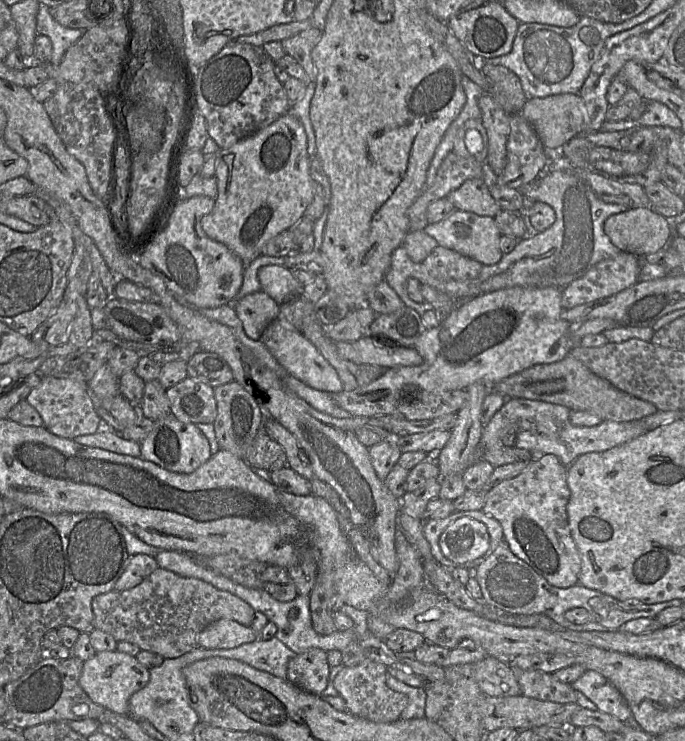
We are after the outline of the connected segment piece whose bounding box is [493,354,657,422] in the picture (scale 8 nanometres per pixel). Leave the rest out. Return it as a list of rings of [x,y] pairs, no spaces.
[[[571,354],[561,361],[539,364],[505,378],[493,385],[493,390],[506,398],[539,400],[565,406],[571,411],[586,411],[597,415],[602,421],[638,420],[657,411],[652,403],[623,392],[595,375]]]

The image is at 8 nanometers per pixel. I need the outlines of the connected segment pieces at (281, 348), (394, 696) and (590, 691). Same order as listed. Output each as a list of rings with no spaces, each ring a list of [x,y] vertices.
[[[274,320],[266,327],[260,340],[290,375],[310,388],[331,395],[343,390],[342,382],[335,368],[300,331],[296,330],[289,323]]]
[[[365,659],[362,663],[342,668],[332,680],[338,696],[345,701],[347,712],[376,723],[392,723],[399,719],[408,704],[403,693],[387,686],[387,666],[380,662]]]
[[[587,670],[571,686],[592,701],[600,712],[614,716],[624,723],[632,723],[632,713],[626,700],[600,673]]]

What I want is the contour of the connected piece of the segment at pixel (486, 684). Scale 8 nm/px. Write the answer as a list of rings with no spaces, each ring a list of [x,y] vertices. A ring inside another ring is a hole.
[[[488,656],[474,663],[473,678],[486,696],[522,695],[519,683],[506,660]]]

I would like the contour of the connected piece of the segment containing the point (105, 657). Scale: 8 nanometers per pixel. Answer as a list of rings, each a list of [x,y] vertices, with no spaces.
[[[116,650],[96,652],[93,657],[85,660],[79,685],[94,703],[118,714],[128,714],[131,696],[144,688],[149,680],[150,670],[135,656]]]

